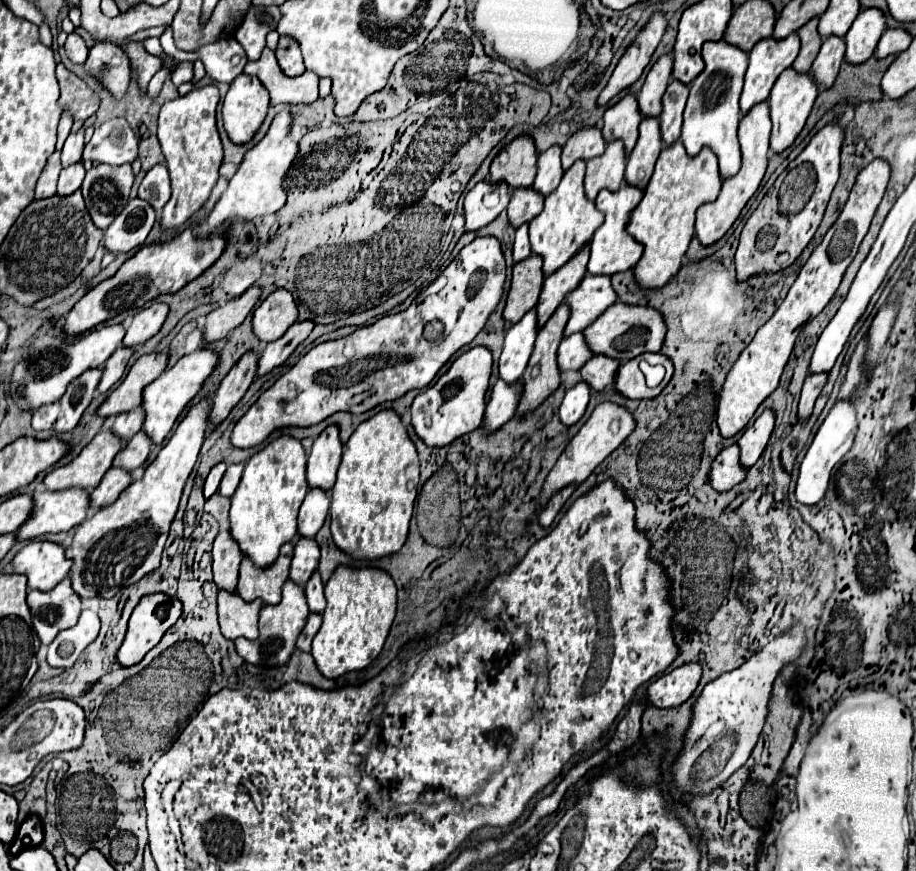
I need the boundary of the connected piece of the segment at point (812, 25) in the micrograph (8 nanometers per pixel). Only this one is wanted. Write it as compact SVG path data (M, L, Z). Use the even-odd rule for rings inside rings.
M812 19L810 23L806 23L798 31L798 37L800 37L800 53L798 53L796 61L792 63L792 69L798 71L798 73L808 73L810 67L812 67L812 61L816 59L816 55L820 51L822 39L820 39L816 27L818 27L818 19Z

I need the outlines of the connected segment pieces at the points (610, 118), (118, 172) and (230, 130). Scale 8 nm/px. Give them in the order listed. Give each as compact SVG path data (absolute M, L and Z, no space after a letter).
M626 95L620 103L606 109L602 137L606 143L616 139L624 141L624 151L628 157L636 145L640 121L642 121L642 115L638 111L638 101L632 95Z
M96 165L86 173L80 187L86 209L98 229L106 229L122 207L128 203L130 187L134 183L134 173L130 165Z
M238 75L222 105L224 129L232 143L252 141L268 111L268 91L256 77Z

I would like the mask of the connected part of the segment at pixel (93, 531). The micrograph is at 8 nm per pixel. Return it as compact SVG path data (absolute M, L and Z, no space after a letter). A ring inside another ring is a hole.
M200 401L196 407L192 407L174 431L172 439L146 467L144 477L122 491L116 503L102 507L90 519L78 525L72 545L66 547L66 557L74 561L68 575L76 595L82 595L82 599L92 599L94 595L110 599L122 587L138 583L160 565L170 523L178 511L184 485L204 443L208 411L210 401Z

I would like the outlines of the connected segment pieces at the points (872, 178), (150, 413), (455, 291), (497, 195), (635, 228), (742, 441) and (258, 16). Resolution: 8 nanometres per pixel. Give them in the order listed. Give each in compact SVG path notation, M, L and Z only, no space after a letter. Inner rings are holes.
M874 159L868 167L864 167L858 173L856 185L852 187L850 199L844 205L844 211L840 213L838 221L828 229L824 241L814 249L814 253L802 267L798 279L790 287L778 311L758 329L752 343L740 353L738 361L728 371L722 391L718 393L718 407L716 407L716 423L724 439L730 439L738 431L742 431L756 413L758 405L778 387L780 375L784 371L784 365L788 363L788 357L792 353L796 337L800 335L800 329L828 305L828 301L834 297L842 281L846 267L852 263L858 245L862 243L870 227L870 221L876 213L876 207L886 191L888 177L890 177L890 165L884 159Z
M208 347L196 349L194 353L184 355L172 369L166 369L156 381L152 381L146 389L144 389L144 397L142 397L142 407L146 411L146 421L144 421L144 433L156 443L160 445L166 435L170 433L170 429L174 427L174 423L178 421L178 417L182 415L182 411L186 409L186 405L198 395L198 391L202 389L204 381L212 375L212 371L216 369L220 361L220 355Z
M478 237L470 245L466 245L458 257L448 265L444 271L446 285L442 291L424 297L420 303L412 303L406 311L396 315L384 315L376 323L368 327L356 329L352 335L338 339L338 341L326 341L316 347L312 347L288 373L284 373L268 391L264 391L258 401L248 409L248 413L236 423L232 431L232 445L246 449L256 447L264 443L276 429L282 427L310 427L316 423L322 423L326 417L348 411L348 413L366 413L374 409L380 403L396 401L410 389L424 389L430 385L430 381L436 377L436 373L446 365L446 361L464 345L468 345L486 325L490 313L496 309L502 287L506 279L506 263L500 249L498 239L494 237ZM430 321L440 321L444 325L442 335L430 335L426 337L426 325Z
M480 181L464 199L464 231L478 231L492 223L492 219L506 209L508 199L510 195L506 185L490 185L488 181Z
M680 141L662 149L644 197L632 211L630 223L626 227L628 233L640 245L644 245L644 253L632 269L638 289L660 289L680 271L682 257L686 255L694 237L694 215L700 205L718 197L720 185L718 159L710 149L702 149L696 157L688 157Z
M766 409L756 421L754 425L746 427L746 431L742 433L742 437L738 439L738 447L740 447L740 461L744 469L750 469L762 455L770 433L774 429L774 411Z
M276 5L248 9L244 23L234 33L236 41L244 47L248 61L260 59L260 55L266 47L266 35L276 29L278 19L280 19L280 11Z

